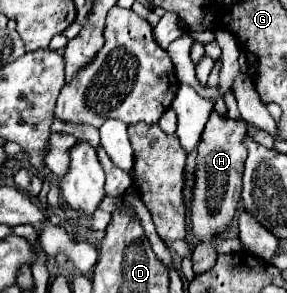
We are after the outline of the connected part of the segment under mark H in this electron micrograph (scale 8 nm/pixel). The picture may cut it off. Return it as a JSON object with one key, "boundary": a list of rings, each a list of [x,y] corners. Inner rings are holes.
{"boundary":[[[213,111],[209,117],[205,131],[199,141],[199,155],[197,155],[197,183],[193,191],[193,205],[191,205],[191,224],[193,234],[197,239],[195,253],[191,257],[195,275],[209,271],[215,265],[217,253],[213,239],[223,233],[237,209],[237,201],[241,197],[243,187],[243,163],[247,159],[247,149],[243,145],[243,137],[247,135],[247,123],[235,121],[229,117],[221,117]]]}

